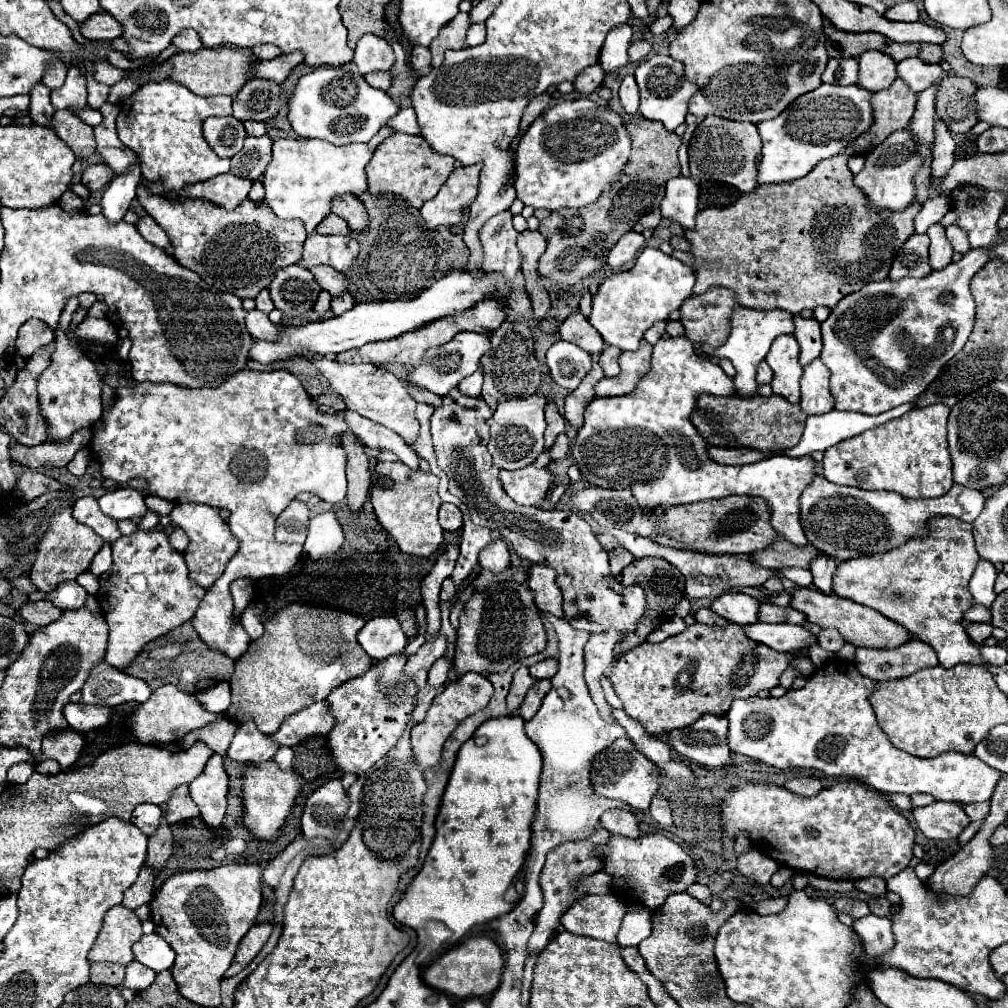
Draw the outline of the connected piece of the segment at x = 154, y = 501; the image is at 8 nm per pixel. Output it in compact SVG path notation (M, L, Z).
M148 496L151 497L151 509L160 516L168 516L170 512L172 512L172 508L174 508L174 502L168 502L168 500L161 499L158 496Z

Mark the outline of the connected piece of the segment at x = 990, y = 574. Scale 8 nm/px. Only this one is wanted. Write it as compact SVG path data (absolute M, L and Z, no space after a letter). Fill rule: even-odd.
M980 560L976 572L970 580L970 592L972 592L976 606L984 606L984 608L992 606L992 602L996 598L994 582L996 582L996 568L992 564L988 564L988 560Z

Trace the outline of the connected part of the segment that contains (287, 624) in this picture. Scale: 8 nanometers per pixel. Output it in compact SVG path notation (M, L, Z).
M290 604L278 610L266 624L262 638L250 642L248 650L236 660L236 670L230 678L232 688L232 704L224 712L224 716L236 724L252 720L260 732L272 734L286 716L298 712L300 708L314 704L318 700L328 698L332 690L342 686L350 678L358 678L368 672L372 666L372 658L360 648L356 636L366 622L360 616L348 614L332 608L312 608L304 604Z

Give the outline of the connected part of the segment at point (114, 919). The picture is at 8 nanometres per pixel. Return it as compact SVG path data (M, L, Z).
M114 906L106 912L102 930L88 952L90 962L118 962L128 964L134 960L132 944L140 940L142 926L136 920L134 910L124 906Z

